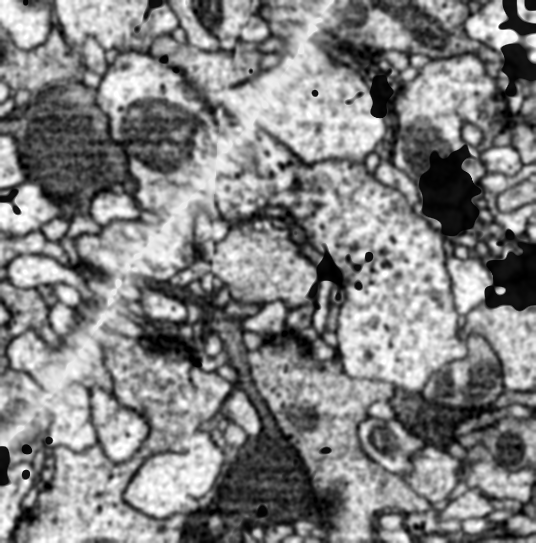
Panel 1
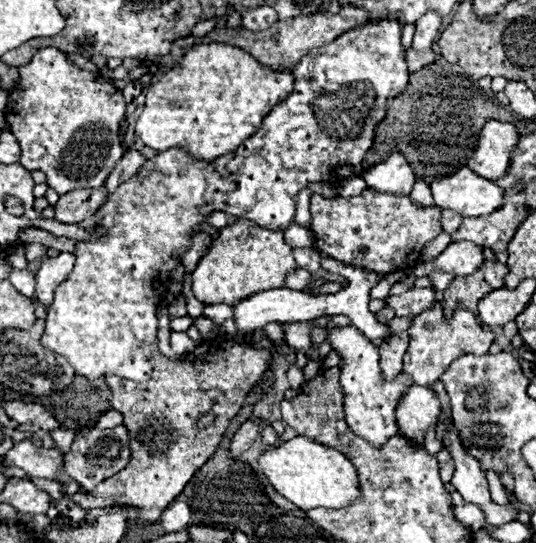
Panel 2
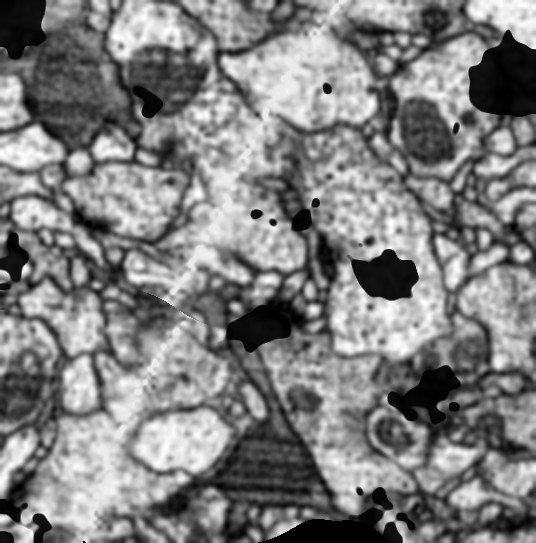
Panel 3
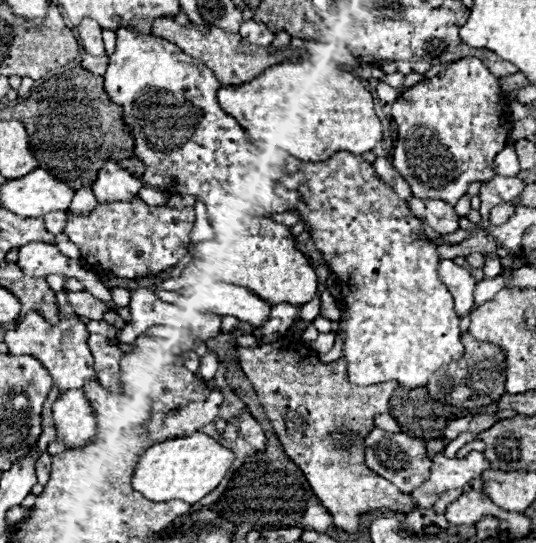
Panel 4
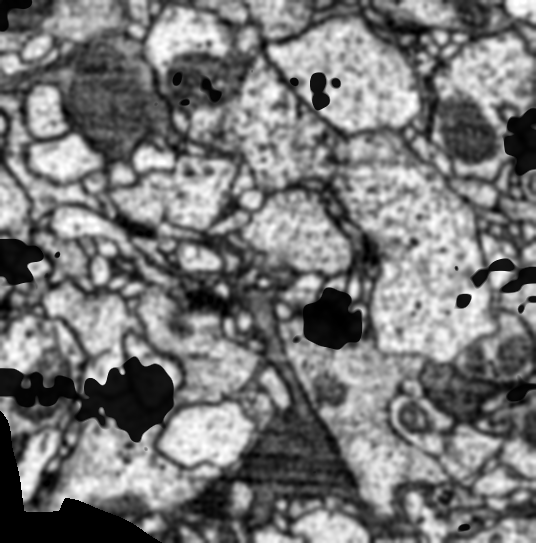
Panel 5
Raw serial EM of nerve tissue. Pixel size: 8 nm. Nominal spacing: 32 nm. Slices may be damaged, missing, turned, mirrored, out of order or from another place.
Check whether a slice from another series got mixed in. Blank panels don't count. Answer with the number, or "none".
none

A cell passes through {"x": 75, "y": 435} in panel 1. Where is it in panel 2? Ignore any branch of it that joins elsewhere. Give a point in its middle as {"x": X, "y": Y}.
{"x": 419, "y": 407}

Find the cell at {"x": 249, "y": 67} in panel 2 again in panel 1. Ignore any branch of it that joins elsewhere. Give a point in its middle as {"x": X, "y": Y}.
{"x": 319, "y": 110}

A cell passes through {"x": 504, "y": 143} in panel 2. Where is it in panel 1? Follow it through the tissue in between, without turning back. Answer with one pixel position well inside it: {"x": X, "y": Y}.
{"x": 0, "y": 165}

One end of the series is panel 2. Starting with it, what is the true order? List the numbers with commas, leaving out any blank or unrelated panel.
2, 4, 3, 5, 1

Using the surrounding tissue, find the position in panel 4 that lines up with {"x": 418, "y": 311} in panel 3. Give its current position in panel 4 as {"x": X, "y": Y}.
{"x": 430, "y": 338}

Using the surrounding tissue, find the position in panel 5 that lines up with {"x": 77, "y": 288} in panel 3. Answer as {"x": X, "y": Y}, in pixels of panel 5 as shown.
{"x": 99, "y": 285}

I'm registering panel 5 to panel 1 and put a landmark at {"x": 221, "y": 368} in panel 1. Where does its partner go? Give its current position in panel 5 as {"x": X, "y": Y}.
{"x": 251, "y": 339}

